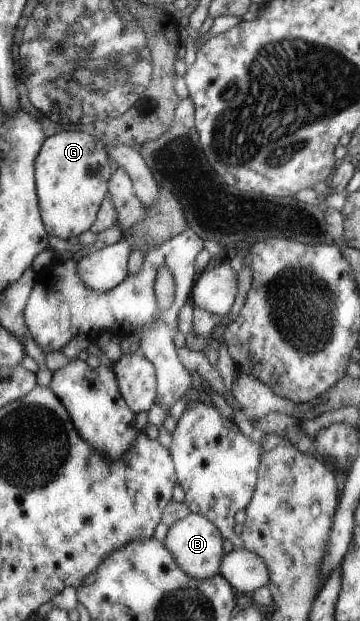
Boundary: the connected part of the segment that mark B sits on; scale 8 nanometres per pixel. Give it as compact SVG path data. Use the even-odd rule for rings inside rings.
M190 513L186 518L178 520L174 526L170 526L164 544L166 548L176 557L178 566L192 578L198 580L208 580L216 574L220 575L220 567L222 556L224 556L224 548L222 548L222 535L220 530L210 522L208 518L201 514Z

